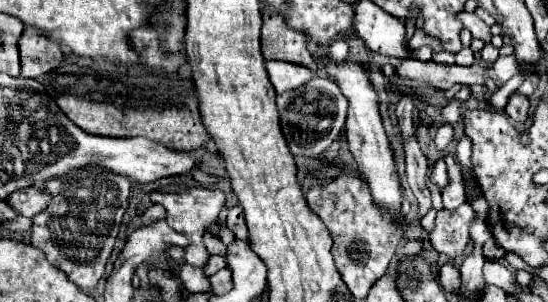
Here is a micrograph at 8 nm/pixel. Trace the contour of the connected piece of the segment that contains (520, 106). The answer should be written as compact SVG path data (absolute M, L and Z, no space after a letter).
M513 93L513 95L509 97L509 105L505 107L505 113L507 113L513 121L525 123L525 121L527 121L527 115L529 115L529 99L523 97L523 95Z

